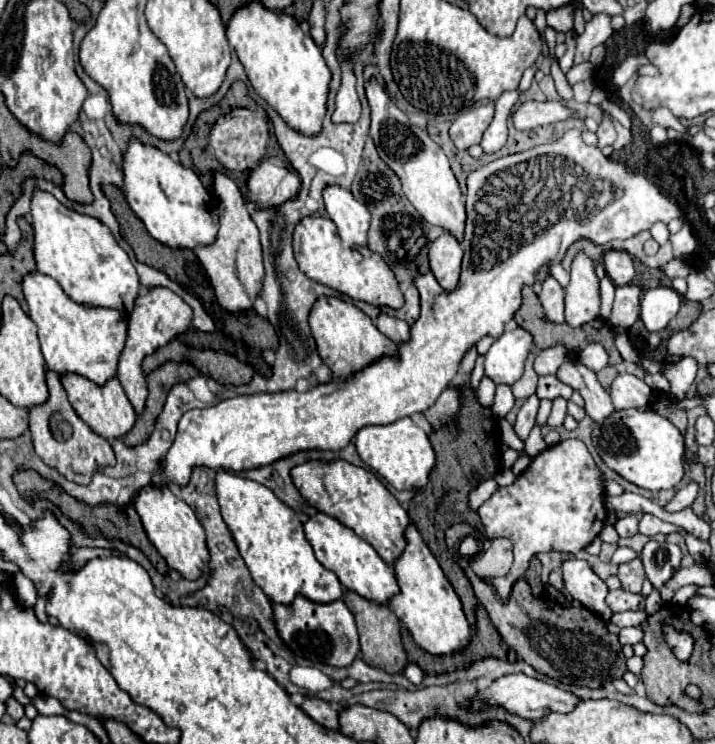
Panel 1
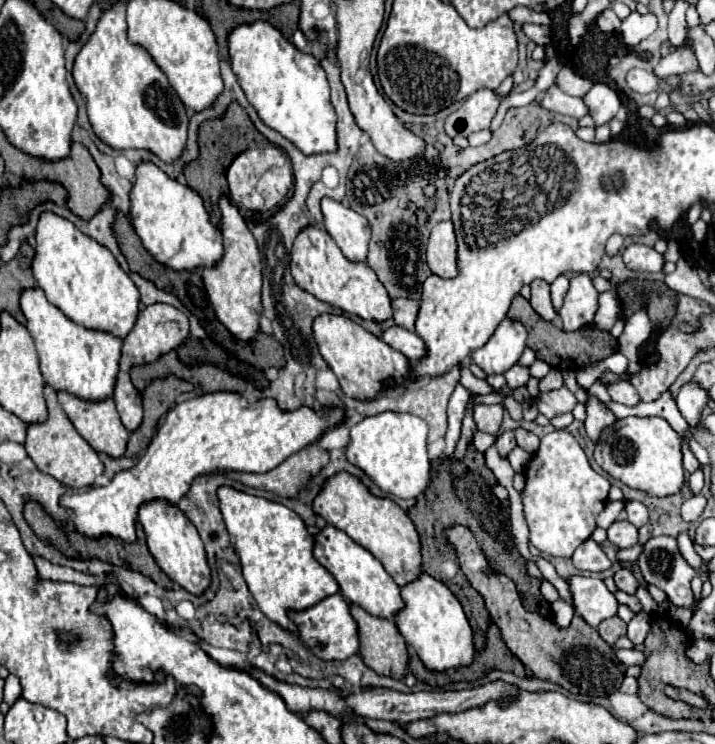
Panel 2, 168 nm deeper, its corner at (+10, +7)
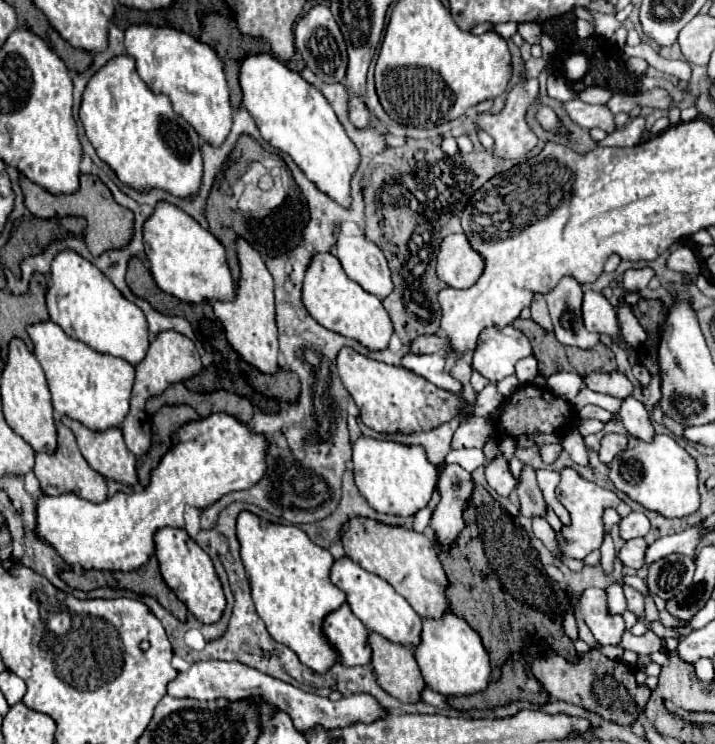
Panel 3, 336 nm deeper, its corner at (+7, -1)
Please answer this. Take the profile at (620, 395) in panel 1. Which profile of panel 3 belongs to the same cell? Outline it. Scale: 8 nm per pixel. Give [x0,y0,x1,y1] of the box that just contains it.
[617,396,655,442]

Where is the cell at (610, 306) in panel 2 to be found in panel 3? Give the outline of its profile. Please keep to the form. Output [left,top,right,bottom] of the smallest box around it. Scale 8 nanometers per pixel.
[547,278,599,348]

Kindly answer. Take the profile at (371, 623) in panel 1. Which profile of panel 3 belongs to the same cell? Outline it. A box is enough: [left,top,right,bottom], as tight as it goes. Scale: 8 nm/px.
[369,632,425,702]

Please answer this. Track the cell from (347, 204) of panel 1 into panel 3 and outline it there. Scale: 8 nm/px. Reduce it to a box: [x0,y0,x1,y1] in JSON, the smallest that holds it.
[337,234,393,298]

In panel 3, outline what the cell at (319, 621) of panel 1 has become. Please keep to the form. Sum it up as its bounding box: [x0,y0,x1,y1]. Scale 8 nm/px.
[323,604,371,666]

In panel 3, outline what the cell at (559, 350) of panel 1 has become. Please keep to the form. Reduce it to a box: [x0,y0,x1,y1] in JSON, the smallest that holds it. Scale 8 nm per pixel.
[515,356,539,386]

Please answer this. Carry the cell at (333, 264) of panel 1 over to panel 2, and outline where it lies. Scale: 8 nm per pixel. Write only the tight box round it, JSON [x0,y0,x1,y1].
[290,226,392,322]

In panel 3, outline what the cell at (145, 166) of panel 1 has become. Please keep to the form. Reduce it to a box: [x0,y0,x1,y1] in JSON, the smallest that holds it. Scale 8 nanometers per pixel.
[143,200,235,302]

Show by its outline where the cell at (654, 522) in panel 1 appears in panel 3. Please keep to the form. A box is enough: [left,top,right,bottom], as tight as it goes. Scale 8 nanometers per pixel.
[619,512,651,540]

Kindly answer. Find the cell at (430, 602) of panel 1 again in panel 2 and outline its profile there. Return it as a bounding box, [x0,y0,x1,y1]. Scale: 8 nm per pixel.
[394,574,474,672]

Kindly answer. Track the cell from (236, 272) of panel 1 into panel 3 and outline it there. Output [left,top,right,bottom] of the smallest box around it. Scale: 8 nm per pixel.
[213,238,277,374]

